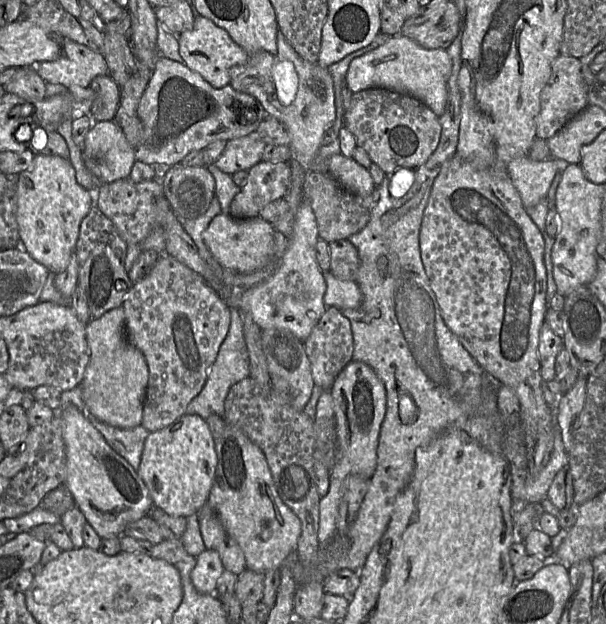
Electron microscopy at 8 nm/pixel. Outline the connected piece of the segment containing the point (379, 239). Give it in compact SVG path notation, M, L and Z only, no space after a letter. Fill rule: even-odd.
M464 21L458 35L446 49L450 56L452 68L447 80L448 99L444 113L438 117L441 134L438 145L432 155L419 168L415 169L415 180L408 192L401 197L391 195L389 184L393 175L385 175L382 183L376 187L378 200L374 205L366 226L347 239L358 252L360 266L355 282L362 293L362 302L357 308L339 309L350 321L353 335L352 360L370 366L382 381L386 392L386 412L381 425L377 448L377 466L370 478L368 491L361 503L355 520L344 530L337 530L334 535L319 547L316 559L310 566L302 566L297 560L292 563L292 573L297 586L315 579L323 579L340 569L359 572L375 544L385 533L394 509L395 499L409 484L415 469L415 451L418 447L428 445L432 440L449 428L464 431L473 441L490 452L502 455L510 465L511 472L511 515L520 511L524 505L540 504L546 498L551 479L562 468L567 468L568 454L564 449L560 429L557 426L556 411L554 417L554 445L547 465L538 475L530 475L522 430L520 411L518 417L503 417L498 409L497 390L500 383L486 374L476 363L459 339L445 324L435 294L431 289L421 258L420 229L423 213L426 208L433 182L442 167L455 155L459 136L461 93L457 78L461 66L461 39ZM406 394L414 401L418 415L411 424L405 424L399 416L399 398Z

